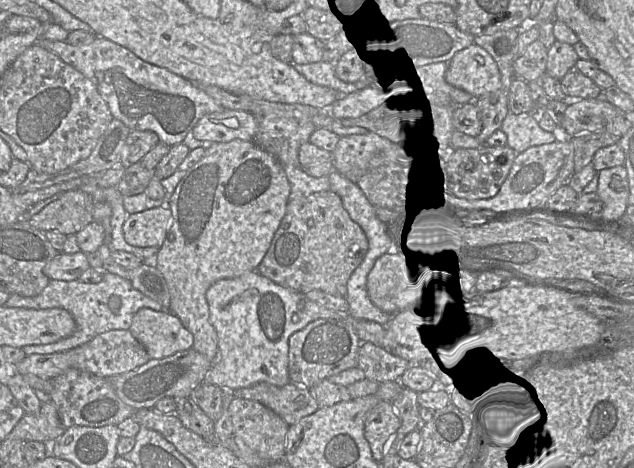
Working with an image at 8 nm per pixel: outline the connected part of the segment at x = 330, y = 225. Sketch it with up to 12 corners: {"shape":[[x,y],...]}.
{"shape":[[332,190],[290,200],[257,271],[346,298],[367,237]]}

